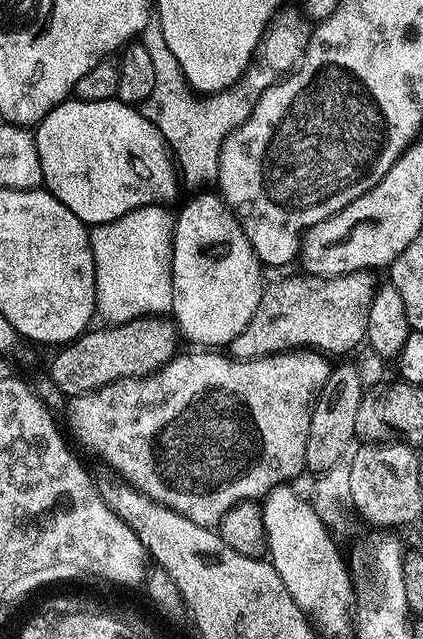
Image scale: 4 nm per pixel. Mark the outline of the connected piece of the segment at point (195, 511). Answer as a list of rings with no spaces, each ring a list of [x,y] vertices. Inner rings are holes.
[[[299,348],[289,352],[283,352],[281,354],[271,354],[264,358],[248,358],[245,360],[239,360],[233,356],[227,356],[225,353],[223,353],[224,355],[222,355],[222,352],[194,353],[198,354],[179,353],[177,356],[172,357],[171,360],[162,367],[162,369],[158,369],[152,374],[144,375],[142,378],[117,379],[112,383],[108,383],[107,386],[100,387],[98,390],[92,390],[86,392],[85,394],[79,394],[78,397],[71,397],[68,402],[68,404],[70,404],[70,411],[67,412],[66,418],[68,421],[70,421],[71,432],[74,433],[75,436],[78,437],[79,440],[82,441],[88,449],[95,450],[95,452],[98,453],[99,456],[102,457],[103,460],[106,461],[112,469],[119,470],[119,472],[122,473],[128,481],[130,481],[127,483],[129,483],[129,485],[133,487],[133,489],[137,490],[139,494],[146,494],[150,497],[152,501],[158,502],[162,506],[167,506],[169,510],[174,510],[178,514],[183,514],[185,518],[187,518],[188,520],[192,520],[196,524],[214,528],[217,527],[220,519],[224,517],[224,515],[226,515],[227,512],[229,512],[229,510],[238,503],[247,500],[261,499],[263,496],[269,494],[271,490],[276,489],[277,486],[293,483],[295,481],[293,478],[296,477],[298,473],[303,473],[303,471],[306,470],[306,461],[304,460],[304,448],[308,444],[308,428],[310,427],[310,417],[312,416],[312,412],[314,411],[314,401],[318,399],[318,394],[324,388],[324,384],[328,380],[328,376],[330,375],[332,366],[331,363],[326,363],[325,360],[327,361],[327,359],[323,357],[323,355],[319,353],[319,351],[313,348]]]

